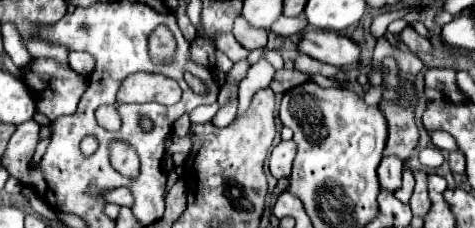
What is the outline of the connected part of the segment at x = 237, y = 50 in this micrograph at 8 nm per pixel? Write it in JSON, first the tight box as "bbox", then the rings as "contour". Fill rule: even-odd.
{"bbox":[215,33,249,61],"contour":[[[227,33],[227,35],[215,35],[215,45],[217,45],[217,49],[221,49],[231,61],[241,61],[241,59],[249,55],[249,51],[241,47],[231,33]]]}

